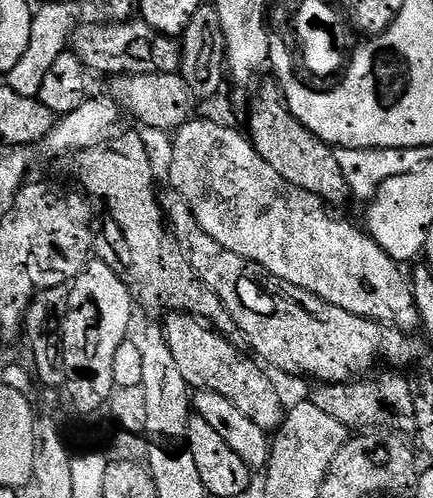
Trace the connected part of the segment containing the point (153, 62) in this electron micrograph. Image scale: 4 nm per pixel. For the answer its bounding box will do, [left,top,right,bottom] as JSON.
[71,18,181,78]

